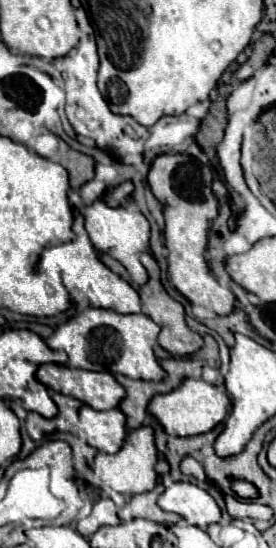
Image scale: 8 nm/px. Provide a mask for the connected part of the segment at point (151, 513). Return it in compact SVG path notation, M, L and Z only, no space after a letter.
M150 491L150 493L142 493L142 495L136 495L132 497L122 515L130 515L130 517L144 517L144 519L150 519L150 521L156 521L156 523L168 523L168 521L174 521L170 515L166 515L158 505L156 505L156 499L158 499L160 491Z

